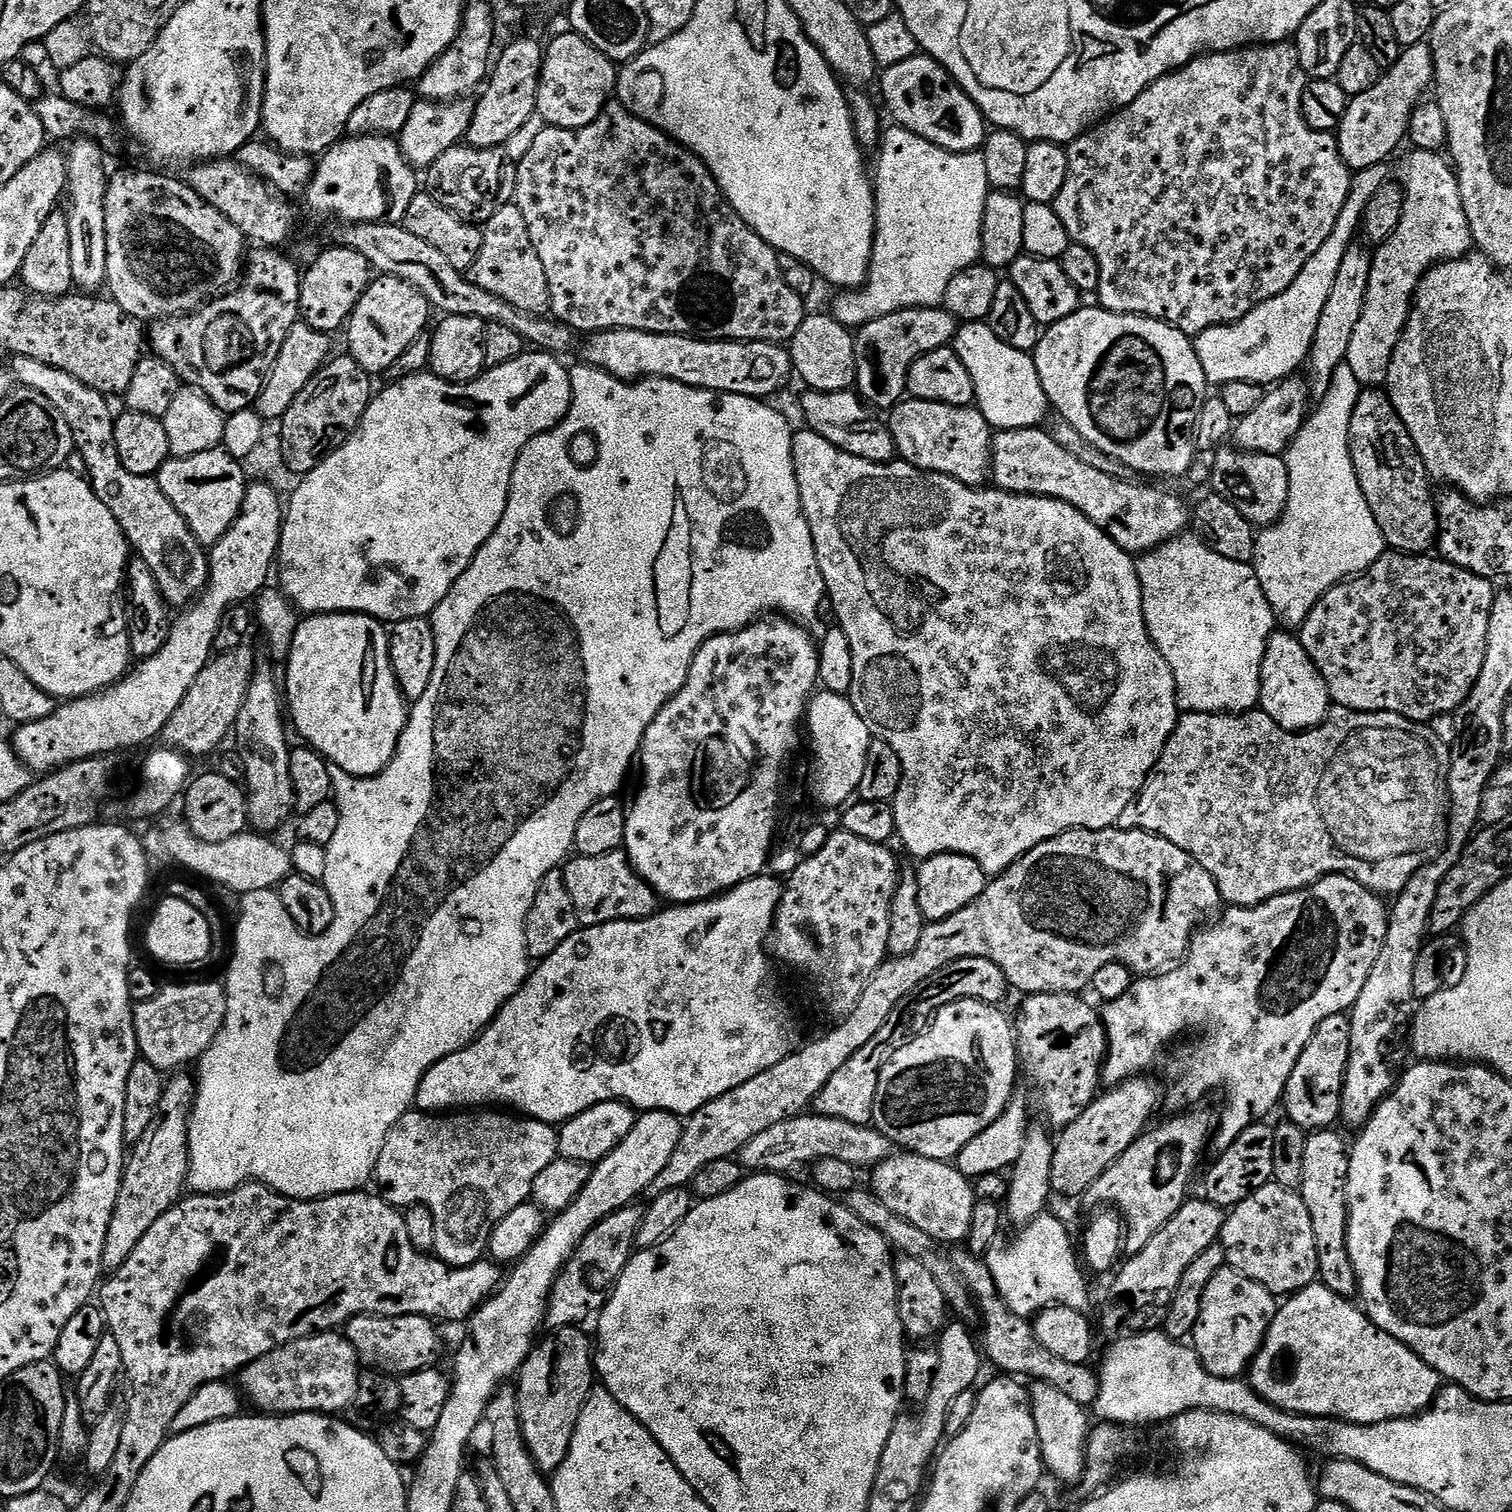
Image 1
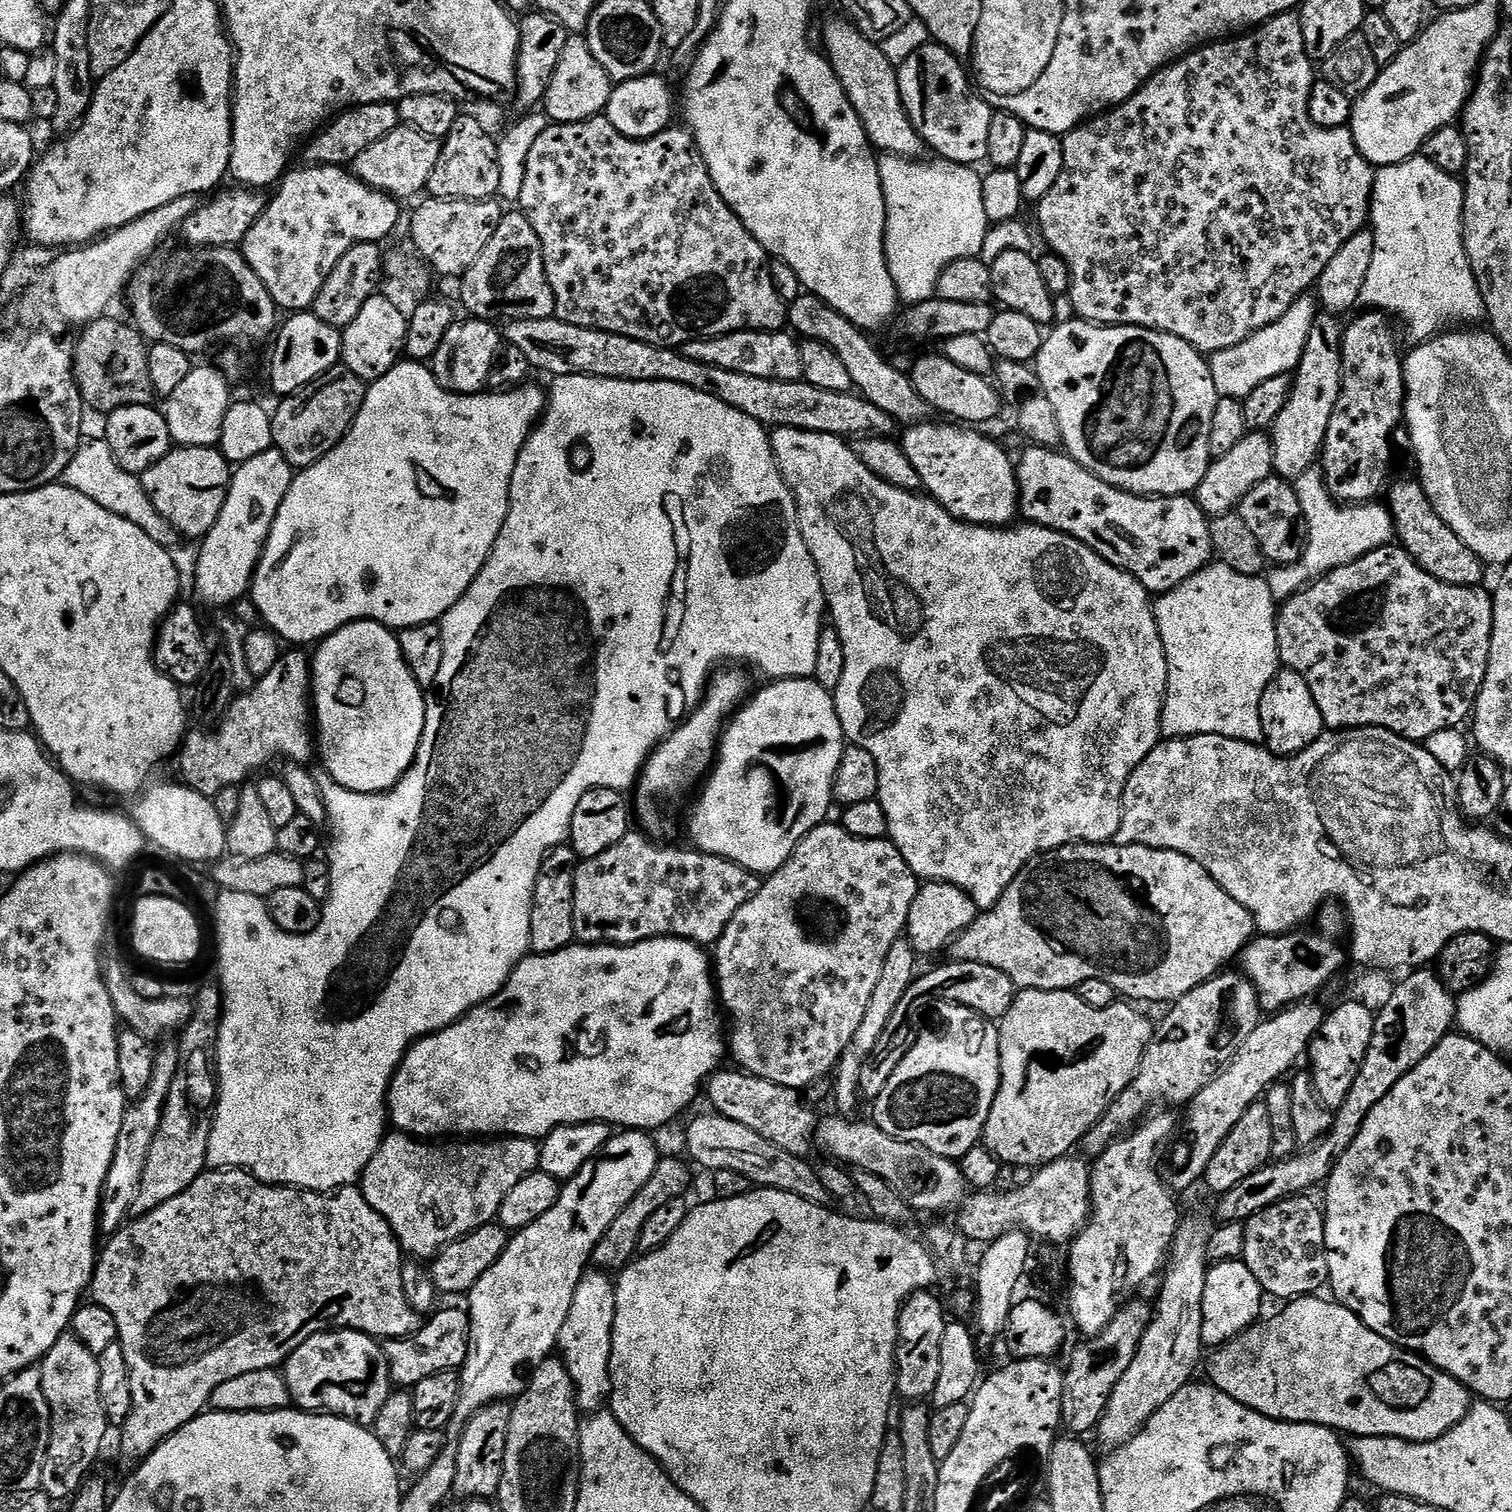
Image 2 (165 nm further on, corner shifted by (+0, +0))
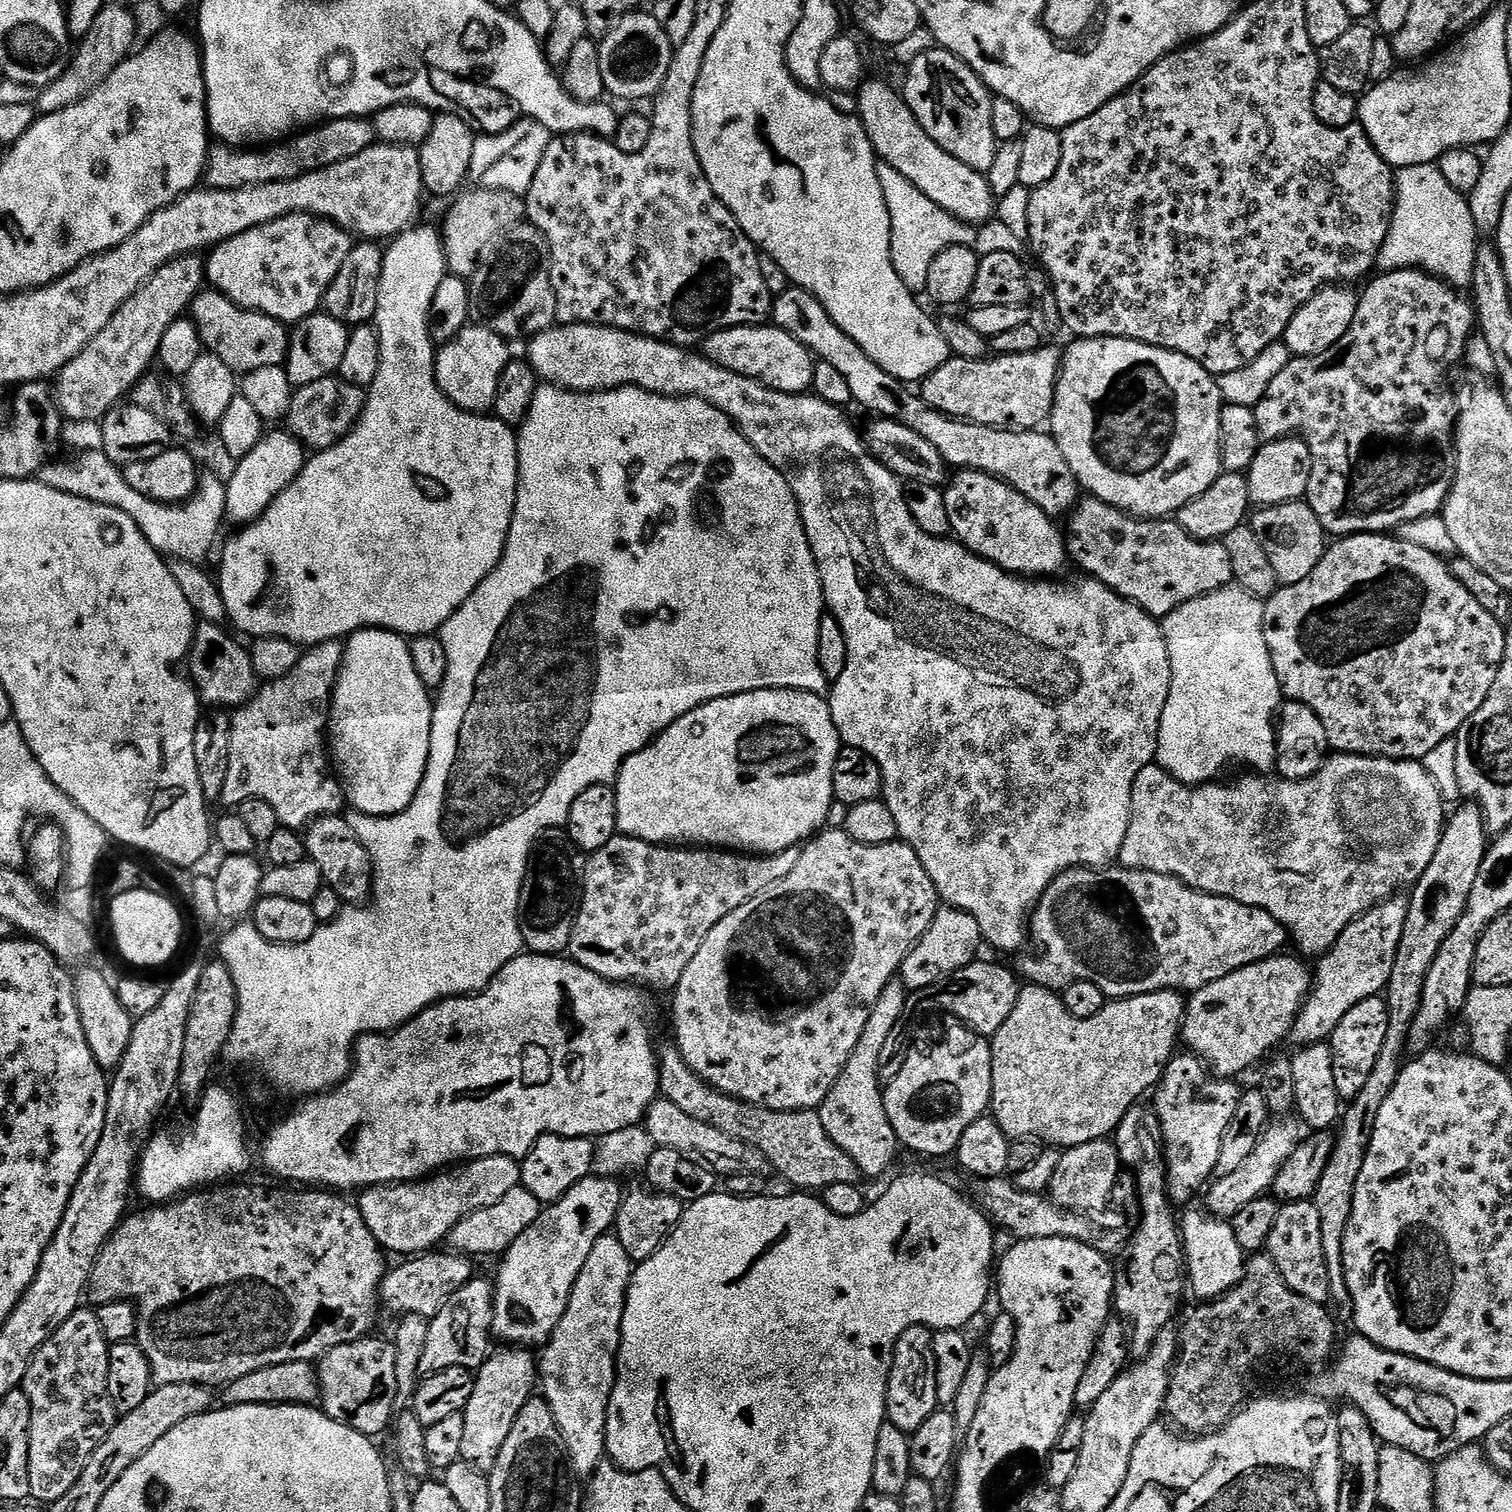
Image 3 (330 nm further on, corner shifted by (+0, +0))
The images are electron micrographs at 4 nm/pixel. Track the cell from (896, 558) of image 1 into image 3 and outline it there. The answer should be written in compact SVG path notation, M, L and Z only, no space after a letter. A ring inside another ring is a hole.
M560 324L559 326L547 328L544 332L538 333L537 336L531 337L527 344L526 359L535 370L537 377L543 383L555 384L558 388L568 388L571 392L605 392L611 388L627 386L641 388L659 396L697 396L706 402L710 402L715 408L722 410L722 414L730 417L736 429L752 443L754 450L758 450L758 454L762 454L762 458L766 458L766 462L770 462L770 466L774 466L774 470L778 470L786 478L786 482L796 499L796 505L800 507L800 521L806 530L810 550L814 554L816 565L820 571L820 581L822 582L824 603L827 611L834 618L838 618L838 626L842 626L842 634L846 634L846 670L842 670L842 678L838 678L831 685L830 695L827 697L834 718L834 726L838 730L841 741L847 747L862 750L866 754L870 754L870 758L874 758L874 762L878 762L884 779L882 799L886 806L890 806L890 814L894 814L897 837L908 844L914 850L914 854L918 854L922 866L926 866L926 874L930 874L930 882L934 882L934 886L938 890L941 901L945 905L960 908L963 912L970 913L974 918L974 922L978 922L978 930L987 943L989 940L1000 952L1017 951L1016 953L1019 953L1021 951L1019 948L1026 944L1026 937L1030 932L1030 917L1033 915L1036 905L1044 897L1045 890L1063 872L1069 872L1072 868L1102 869L1115 865L1119 861L1122 842L1126 842L1126 830L1130 826L1130 798L1134 790L1134 778L1138 778L1138 774L1142 774L1142 770L1147 764L1155 761L1156 751L1158 750L1158 726L1162 722L1162 710L1166 710L1166 698L1170 698L1170 682L1172 681L1170 654L1166 646L1161 621L1157 617L1146 614L1137 604L1122 598L1117 592L1106 587L1102 581L1094 580L1087 574L1081 575L1081 580L1060 581L1060 578L1025 578L1017 576L1014 572L1002 570L998 565L991 564L990 561L984 560L980 556L975 556L969 548L964 547L955 539L926 534L926 530L922 530L922 526L918 526L918 522L914 522L914 514L910 514L910 510L906 506L904 484L900 477L895 476L890 470L886 470L886 466L882 466L882 462L875 460L871 452L868 451L868 446L864 443L858 428L856 432L855 426L848 421L847 411L844 408L835 408L830 402L821 400L815 394L791 396L790 394L775 392L759 384L757 380L739 376L714 362L710 362L699 351L689 350L687 347L678 344L668 344L664 340L653 340L651 336L639 336L636 332L623 332L617 328L604 328L600 324Z

